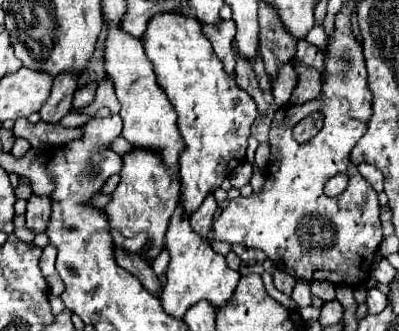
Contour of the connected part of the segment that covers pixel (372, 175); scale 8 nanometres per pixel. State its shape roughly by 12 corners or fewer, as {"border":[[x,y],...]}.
{"border":[[361,164],[363,176],[377,192],[383,190],[383,174],[373,164]]}

